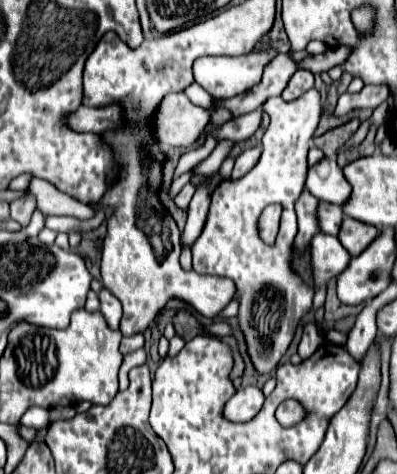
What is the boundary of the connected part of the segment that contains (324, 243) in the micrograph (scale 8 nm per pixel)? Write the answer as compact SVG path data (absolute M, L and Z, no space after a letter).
M319 233L315 239L311 239L311 263L313 263L313 275L315 275L315 299L313 309L317 311L325 303L325 287L331 277L341 275L351 261L351 255L337 237Z

